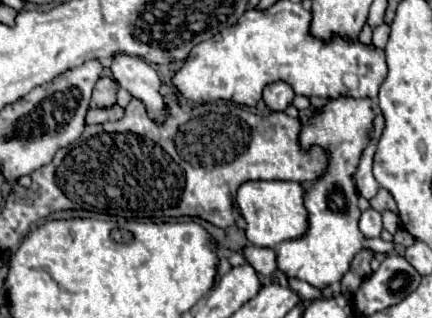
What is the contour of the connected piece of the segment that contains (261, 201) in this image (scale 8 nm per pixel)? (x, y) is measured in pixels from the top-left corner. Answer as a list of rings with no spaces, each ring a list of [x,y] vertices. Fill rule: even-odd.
[[[248,181],[240,185],[236,203],[246,221],[246,237],[256,247],[276,247],[286,239],[306,235],[306,189],[294,181]]]

